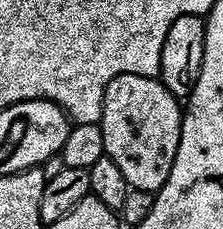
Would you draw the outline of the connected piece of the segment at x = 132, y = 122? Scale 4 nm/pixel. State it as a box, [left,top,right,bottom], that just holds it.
[99,73,184,191]

